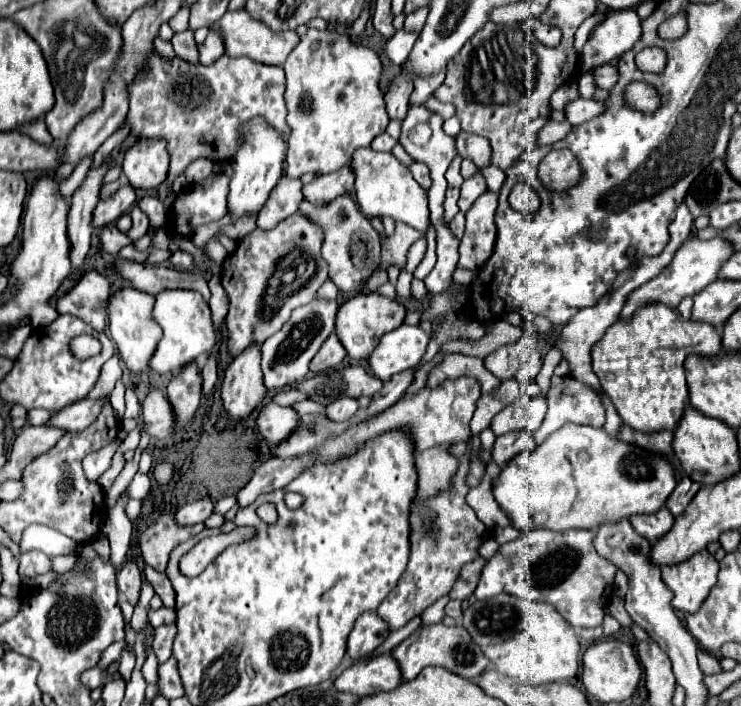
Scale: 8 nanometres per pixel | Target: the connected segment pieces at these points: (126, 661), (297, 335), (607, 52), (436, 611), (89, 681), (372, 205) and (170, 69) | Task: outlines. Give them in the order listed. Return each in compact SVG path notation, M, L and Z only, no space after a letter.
M127 644L127 646L123 648L123 654L121 654L121 668L119 668L119 672L121 672L121 676L125 676L125 680L129 680L131 670L133 670L133 664L135 664L133 646Z
M315 298L305 306L299 306L287 324L279 330L279 334L273 334L263 342L263 378L265 388L279 392L285 386L295 386L299 380L303 380L309 374L309 362L321 348L321 344L327 340L327 334L335 330L335 316L339 310L337 300L323 300Z
M619 10L609 14L589 36L581 52L581 68L595 68L603 62L619 58L639 40L641 18L635 10Z
M443 596L441 600L437 600L433 606L429 606L423 614L421 614L421 626L431 626L443 620L443 608L449 602L449 596Z
M95 666L93 670L89 670L89 672L85 672L85 674L81 674L81 684L85 686L85 688L95 688L95 686L101 686L101 684L105 684L107 680L111 680L111 678L117 678L119 674L113 674L113 676L105 676L105 668L99 668L99 666Z
M371 148L355 150L349 166L355 174L357 204L367 218L391 216L393 220L407 222L409 226L427 232L429 226L427 192L411 178L411 172L391 152L375 152Z
M153 52L147 58L147 64L141 66L139 74L145 74L145 80L135 80L127 86L129 92L129 114L123 120L131 128L131 134L137 138L163 138L167 142L167 150L171 156L171 168L167 176L167 194L173 192L173 182L177 176L185 172L185 168L197 160L197 158L209 158L211 162L223 164L231 162L231 158L237 154L241 144L241 128L251 118L265 118L269 126L273 126L277 132L281 132L285 138L289 138L289 126L285 122L287 108L285 108L285 74L279 66L267 66L261 62L255 62L253 58L231 58L221 56L213 64L191 64L179 56L165 58L159 52Z

